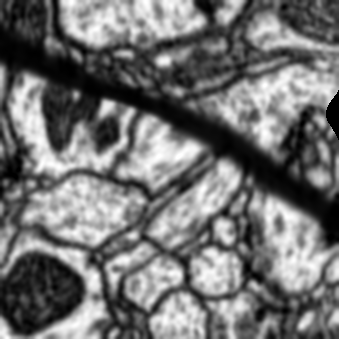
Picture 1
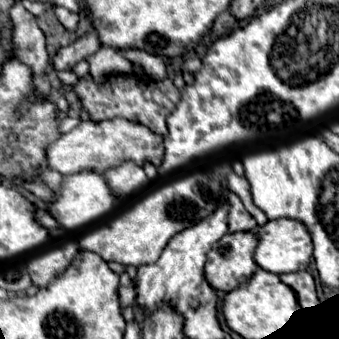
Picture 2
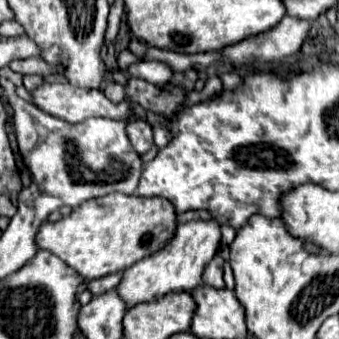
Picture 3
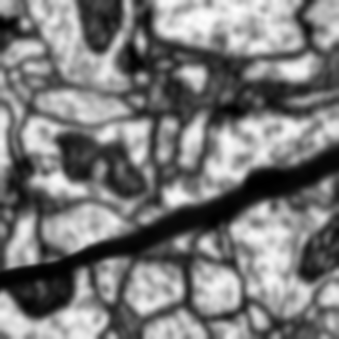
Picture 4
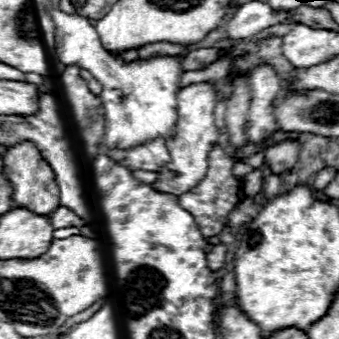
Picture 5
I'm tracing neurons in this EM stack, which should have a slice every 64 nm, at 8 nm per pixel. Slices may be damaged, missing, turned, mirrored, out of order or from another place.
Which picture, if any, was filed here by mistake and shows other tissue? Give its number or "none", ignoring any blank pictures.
none

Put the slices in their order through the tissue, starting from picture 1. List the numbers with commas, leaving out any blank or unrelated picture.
1, 4, 3, 5, 2

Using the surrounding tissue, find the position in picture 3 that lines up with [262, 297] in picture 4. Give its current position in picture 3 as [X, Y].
[262, 328]

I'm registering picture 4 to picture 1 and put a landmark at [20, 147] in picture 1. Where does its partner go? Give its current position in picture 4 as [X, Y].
[26, 164]

